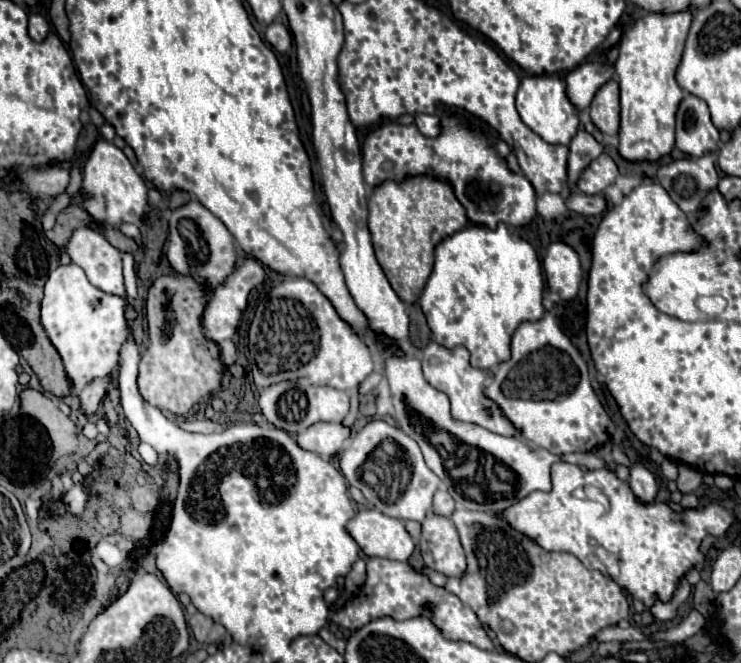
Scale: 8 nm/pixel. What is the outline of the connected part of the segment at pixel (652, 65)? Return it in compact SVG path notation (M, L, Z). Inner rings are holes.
M693 7L679 13L645 13L625 31L615 63L621 89L621 131L619 153L627 161L657 161L675 145L675 113L683 89L675 81L683 45L689 33Z

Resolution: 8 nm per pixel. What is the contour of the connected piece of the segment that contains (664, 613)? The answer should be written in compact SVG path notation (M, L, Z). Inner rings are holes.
M683 587L677 589L677 593L673 595L673 599L671 599L669 603L659 603L659 601L657 601L649 611L651 611L659 621L669 621L669 619L675 617L675 613L677 613L677 609L679 609L681 603L683 603Z

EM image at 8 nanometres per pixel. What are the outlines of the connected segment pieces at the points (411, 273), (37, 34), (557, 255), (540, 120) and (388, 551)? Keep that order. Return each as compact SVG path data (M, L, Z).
M433 175L405 177L403 181L383 181L369 195L369 231L379 265L393 291L407 303L415 303L433 267L435 245L467 225L465 207L455 197L447 179Z
M31 15L29 17L29 35L31 35L33 41L41 43L49 35L49 31L51 31L51 27L41 15Z
M563 241L551 243L543 257L543 269L551 291L559 293L563 299L573 299L577 295L583 270L579 255L571 245Z
M555 75L525 77L517 91L517 111L523 123L533 129L543 141L569 145L579 131L579 109L567 97L567 83Z
M377 509L357 511L347 531L367 557L407 561L415 551L415 539L405 529L405 523Z

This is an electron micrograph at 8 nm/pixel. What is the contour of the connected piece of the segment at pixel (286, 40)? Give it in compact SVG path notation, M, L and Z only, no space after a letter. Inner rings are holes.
M273 21L271 25L267 25L265 39L271 43L273 49L277 49L281 53L291 49L291 33L289 33L289 29L281 21Z

